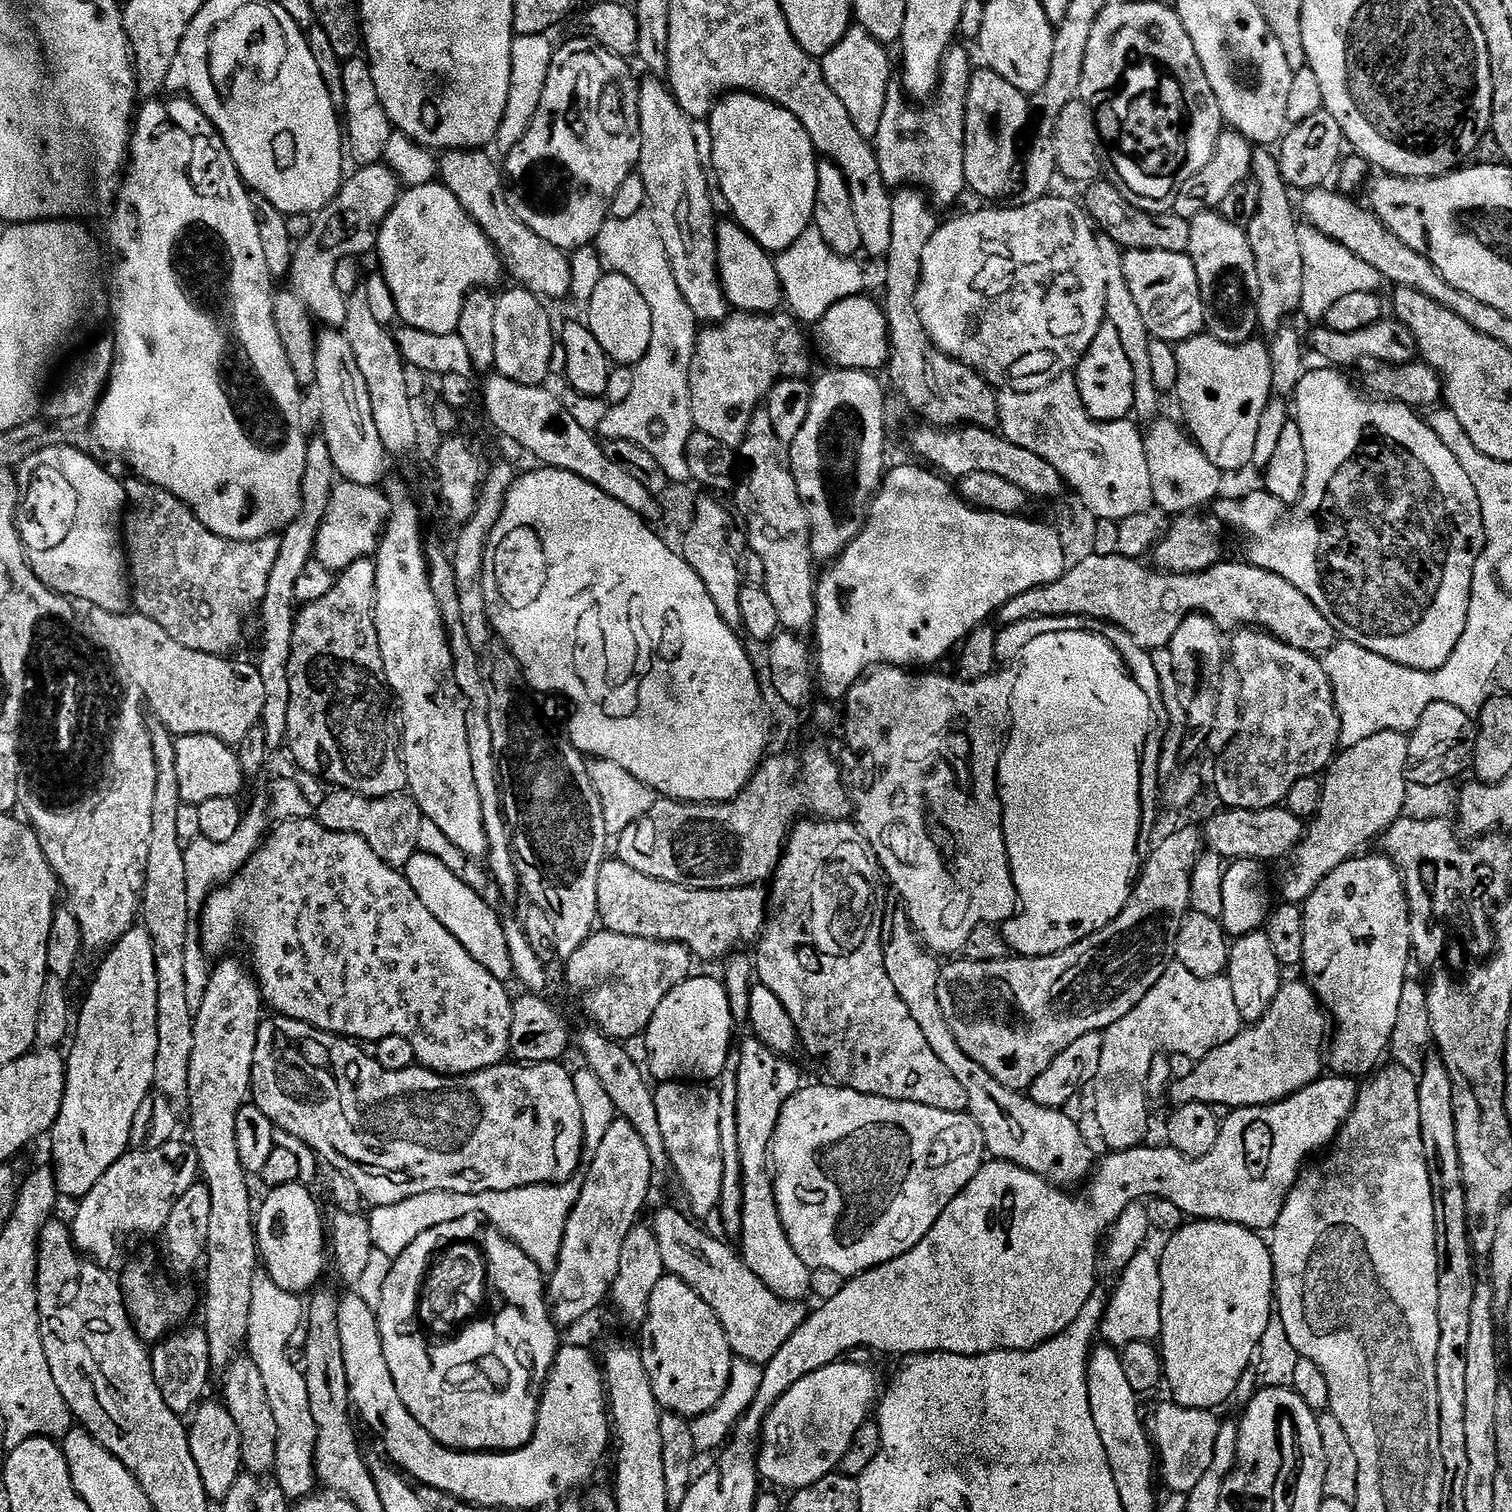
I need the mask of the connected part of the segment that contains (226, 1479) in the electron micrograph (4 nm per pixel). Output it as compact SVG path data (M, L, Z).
M208 1398L192 1413L187 1430L190 1454L194 1454L194 1462L198 1462L198 1474L202 1474L202 1486L208 1499L222 1502L230 1494L230 1486L234 1486L242 1474L242 1442L238 1434L238 1422L230 1418L230 1410L223 1402Z

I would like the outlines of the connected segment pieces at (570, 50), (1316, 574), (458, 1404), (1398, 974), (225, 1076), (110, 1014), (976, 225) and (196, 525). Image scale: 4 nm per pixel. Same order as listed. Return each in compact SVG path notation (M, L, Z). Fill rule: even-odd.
M583 39L584 40L572 40L569 44L562 45L561 48L559 45L559 47L553 51L550 74L546 78L546 90L542 90L542 102L538 102L538 114L534 114L534 122L530 122L530 130L526 130L522 142L518 142L507 151L506 156L508 156L508 161L503 161L502 164L507 179L511 181L511 183L512 180L516 183L513 188L511 185L510 191L508 192L508 201L514 210L514 214L518 214L518 218L522 222L526 222L526 226L530 226L530 230L534 230L534 234L538 234L538 238L546 238L546 242L550 242L554 246L565 250L586 248L595 241L596 236L602 230L602 226L610 219L614 193L618 190L618 186L622 186L622 182L626 182L626 178L637 171L640 163L640 151L642 150L640 115L638 114L638 94L640 93L638 76L632 73L632 68L628 65L631 63L629 63L625 57L616 56L612 52L607 52L591 39ZM540 167L549 168L554 175L560 176L560 180L564 184L524 184L528 180L528 175L530 175L535 168Z
M1319 366L1305 371L1297 384L1294 393L1294 418L1302 430L1302 443L1306 446L1306 482L1300 501L1294 505L1283 504L1278 498L1261 495L1260 508L1264 516L1256 516L1256 500L1248 496L1244 501L1224 500L1215 501L1214 515L1220 523L1229 529L1241 528L1245 532L1244 552L1247 563L1258 566L1262 570L1270 570L1270 574L1278 574L1290 582L1290 586L1298 586L1322 614L1334 626L1343 639L1354 642L1366 650L1374 650L1374 654L1382 654L1382 658L1390 658L1390 662L1398 662L1407 668L1433 672L1443 666L1454 654L1454 646L1458 646L1458 638L1462 638L1462 630L1466 630L1466 618L1470 610L1470 594L1474 566L1484 549L1484 519L1482 506L1478 502L1478 490L1474 490L1474 482L1466 475L1466 470L1458 466L1458 458L1450 454L1450 449L1434 434L1427 419L1419 420L1417 413L1399 400L1375 398L1371 400L1363 396L1346 377L1343 371L1332 366Z
M470 1215L459 1216L454 1222L446 1222L442 1226L434 1226L426 1234L418 1234L418 1238L414 1238L414 1242L410 1242L410 1246L406 1246L406 1250L393 1259L390 1274L383 1284L376 1321L380 1324L386 1366L390 1366L390 1374L394 1374L394 1386L398 1386L402 1402L406 1402L406 1410L410 1410L410 1414L414 1414L414 1418L418 1418L418 1422L430 1430L439 1444L458 1452L515 1452L530 1442L536 1429L540 1393L544 1391L548 1371L556 1360L562 1341L556 1333L558 1325L552 1319L552 1310L548 1307L545 1273L497 1228ZM475 1234L475 1241L485 1243L488 1248L486 1255L492 1263L492 1288L495 1288L497 1303L490 1309L491 1316L457 1333L455 1343L449 1346L433 1343L430 1347L429 1337L420 1333L422 1323L418 1315L420 1293L426 1284L430 1261L435 1257L441 1241Z
M1383 854L1364 855L1357 855L1338 866L1338 870L1326 874L1302 905L1306 930L1302 976L1334 1021L1330 1047L1326 1052L1327 1063L1335 1075L1349 1078L1364 1078L1377 1071L1379 1060L1389 1051L1402 986L1410 978L1408 955L1414 952L1412 915L1401 869Z
M224 958L220 964L211 969L206 986L206 994L202 998L199 1008L194 1012L194 1054L190 1057L190 1082L188 1083L188 1124L192 1127L192 1137L190 1143L196 1149L200 1159L200 1170L203 1183L207 1184L211 1192L210 1196L210 1234L208 1235L208 1250L206 1253L206 1265L208 1264L208 1277L204 1280L204 1296L202 1292L202 1312L204 1308L204 1321L202 1327L208 1336L210 1346L210 1362L213 1369L226 1370L236 1361L237 1356L241 1355L248 1338L248 1327L250 1326L250 1294L254 1290L254 1278L258 1274L258 1261L260 1260L260 1250L256 1242L256 1216L254 1215L254 1204L252 1208L252 1192L248 1189L249 1173L245 1172L242 1162L238 1158L238 1134L234 1134L234 1129L238 1126L238 1110L249 1103L252 1091L252 1071L254 1070L254 1046L256 1045L256 1035L260 1029L260 1021L266 1012L266 1005L263 996L260 995L260 986L256 982L255 975L250 971L249 965L240 960L228 960Z
M134 926L117 944L112 945L108 956L100 966L96 974L96 981L92 984L92 990L84 1000L84 1005L80 1008L80 1021L74 1024L74 1039L71 1041L72 1053L66 1056L66 1071L68 1081L64 1087L64 1097L62 1098L62 1110L58 1110L58 1118L54 1122L50 1133L52 1139L52 1161L50 1167L56 1174L56 1191L61 1197L69 1196L72 1202L83 1200L94 1186L98 1186L98 1178L118 1162L132 1148L130 1142L130 1130L134 1130L134 1118L138 1115L138 1110L146 1098L153 1095L156 1079L154 1078L154 1060L158 1054L158 974L154 966L154 946L150 942L150 934L143 926Z
M1049 194L1041 198L1041 200L1030 200L1020 202L1017 208L992 208L996 206L984 206L981 212L972 212L969 216L956 216L953 220L948 220L939 225L934 234L934 238L930 238L927 243L926 251L922 254L922 270L920 271L920 285L916 291L916 309L922 318L922 326L926 330L926 334L930 338L930 342L934 342L934 346L938 346L938 350L942 350L946 355L952 356L958 362L962 362L966 366L970 366L978 375L984 377L993 388L997 390L1007 390L1010 392L1029 392L1030 390L1042 390L1042 386L1046 386L1050 382L1054 382L1054 378L1058 378L1062 374L1072 372L1076 365L1080 363L1080 359L1086 354L1086 350L1090 346L1090 342L1094 342L1094 334L1098 334L1100 327L1106 323L1104 318L1104 307L1106 306L1106 269L1102 267L1102 254L1098 254L1098 235L1097 229L1094 227L1087 211L1079 203L1076 204L1072 200L1063 200L1057 194Z
M139 478L129 481L126 487L131 511L123 529L130 569L130 600L135 611L158 622L174 642L182 642L190 650L223 657L235 653L232 651L244 640L244 623L257 615L264 600L268 575L274 570L276 551L280 548L280 536L262 540L227 540L215 536L174 494Z

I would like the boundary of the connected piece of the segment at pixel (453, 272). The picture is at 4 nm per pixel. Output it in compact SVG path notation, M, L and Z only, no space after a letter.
M439 182L401 191L394 210L390 210L382 226L375 251L380 252L379 271L394 294L399 323L426 330L430 334L455 332L469 292L492 286L488 284L498 283L500 272L502 276L502 261L495 246L488 241L478 222L474 222L474 218L462 210L462 202L458 202L448 187Z

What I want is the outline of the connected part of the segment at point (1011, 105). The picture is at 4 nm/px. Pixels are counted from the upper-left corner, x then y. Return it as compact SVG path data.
M980 66L972 73L970 90L966 98L966 182L971 191L985 196L992 202L1008 188L1012 175L1018 172L1018 157L1022 150L1012 150L1022 146L1024 127L1030 124L1030 100L1019 92L1006 78L1002 78L991 68Z

